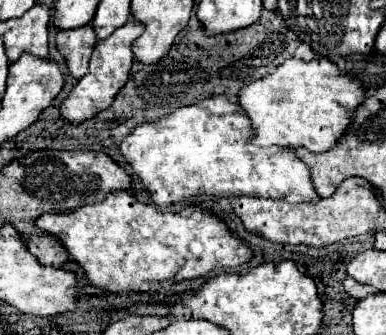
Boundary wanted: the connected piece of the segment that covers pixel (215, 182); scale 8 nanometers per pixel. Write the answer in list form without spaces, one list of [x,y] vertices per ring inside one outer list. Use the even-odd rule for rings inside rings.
[[[213,96],[203,100],[201,104],[193,104],[189,108],[179,108],[173,116],[165,120],[139,124],[127,140],[121,144],[121,154],[133,166],[143,186],[151,192],[151,198],[157,206],[171,206],[181,202],[183,198],[209,194],[209,196],[265,196],[265,198],[281,198],[287,202],[311,202],[319,200],[315,186],[311,182],[309,168],[295,156],[293,150],[270,146],[262,148],[253,146],[249,140],[253,138],[253,126],[247,112],[229,102],[225,96]]]

